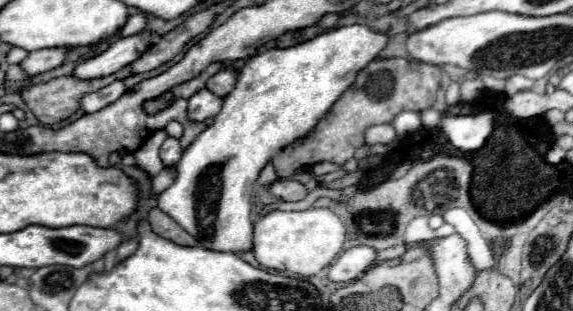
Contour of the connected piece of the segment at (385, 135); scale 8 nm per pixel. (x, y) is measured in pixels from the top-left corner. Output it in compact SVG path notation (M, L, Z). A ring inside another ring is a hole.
M391 124L371 126L365 132L365 142L367 144L393 144L397 140L399 140L399 134L395 132L395 128Z

